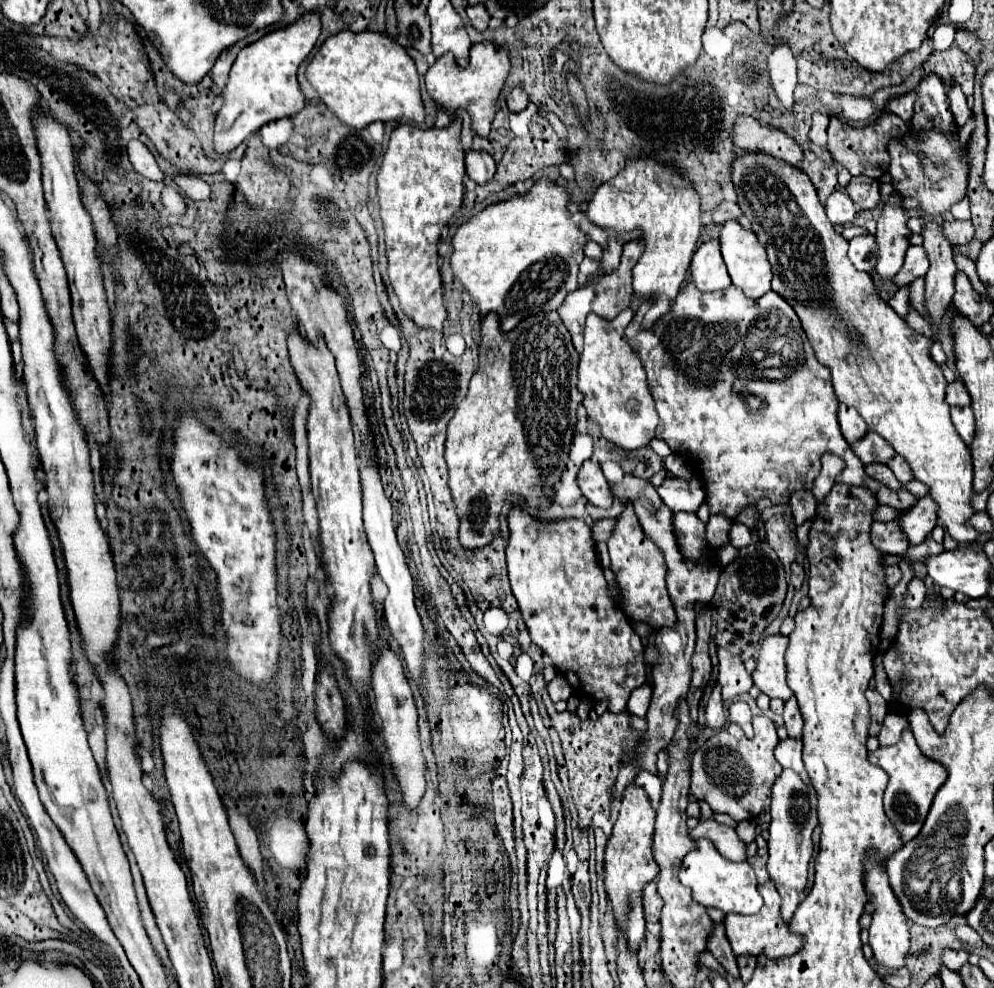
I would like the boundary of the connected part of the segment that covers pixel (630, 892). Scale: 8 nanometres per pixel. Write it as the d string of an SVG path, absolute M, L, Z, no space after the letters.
M629 785L623 793L619 817L613 825L613 833L609 837L607 851L605 851L605 889L611 899L615 921L625 931L629 939L629 947L633 951L637 951L641 941L645 939L645 917L643 917L641 891L659 873L659 867L651 853L653 823L655 823L655 809L651 807L651 799L647 791L639 785Z

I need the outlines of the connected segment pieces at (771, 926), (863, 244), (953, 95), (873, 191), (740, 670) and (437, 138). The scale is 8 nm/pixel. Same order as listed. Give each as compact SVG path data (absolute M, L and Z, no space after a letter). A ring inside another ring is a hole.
M765 881L763 884L757 883L757 891L761 899L765 899L765 905L761 905L761 911L755 915L737 915L737 913L727 913L725 915L725 929L727 929L727 939L733 947L735 955L751 953L751 955L761 955L765 953L771 959L779 959L785 955L797 953L803 943L801 935L793 935L789 931L789 925L781 919L781 895L777 893L775 885L771 881Z
M859 235L849 241L849 259L859 271L873 271L877 265L877 243L873 235Z
M949 83L949 105L957 125L965 125L965 121L971 117L971 109L967 107L967 97L957 83Z
M853 177L845 191L859 209L873 209L879 203L879 183L871 177Z
M719 649L719 683L725 701L733 701L737 695L743 695L753 687L753 679L745 671L743 661L725 649Z
M455 117L445 129L417 129L399 125L391 133L381 169L377 173L381 219L389 259L389 281L403 311L417 327L441 331L449 313L443 305L439 271L439 239L443 227L463 205L465 151L461 145L461 119Z

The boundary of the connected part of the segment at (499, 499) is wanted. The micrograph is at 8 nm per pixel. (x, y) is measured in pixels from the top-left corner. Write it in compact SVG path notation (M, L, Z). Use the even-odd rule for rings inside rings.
M557 311L537 313L519 323L509 333L501 331L497 313L489 313L483 319L483 349L481 367L469 383L465 399L459 403L449 427L445 443L445 459L449 465L449 487L461 517L459 541L463 547L485 547L493 539L493 531L499 529L499 511L507 495L525 497L527 507L545 509L549 505L543 493L543 481L559 481L561 471L567 465L569 443L575 435L577 405L583 401L577 391L577 365L579 353L571 343L567 327L561 323Z

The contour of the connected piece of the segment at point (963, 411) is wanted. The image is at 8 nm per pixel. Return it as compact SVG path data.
M951 407L951 419L965 445L969 445L975 437L975 419L971 407Z

